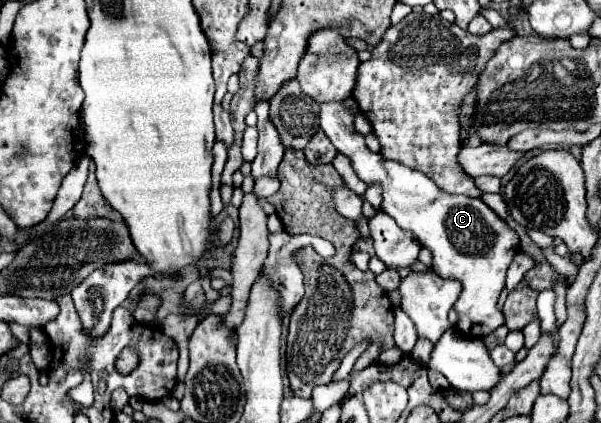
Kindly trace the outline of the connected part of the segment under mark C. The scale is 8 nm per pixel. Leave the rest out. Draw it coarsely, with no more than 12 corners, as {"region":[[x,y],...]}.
{"region":[[354,113],[320,127],[382,211],[458,279],[458,331],[504,323],[496,301],[518,233],[482,199],[366,149]]}

